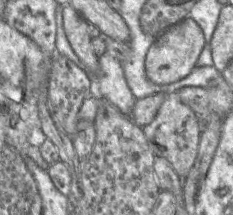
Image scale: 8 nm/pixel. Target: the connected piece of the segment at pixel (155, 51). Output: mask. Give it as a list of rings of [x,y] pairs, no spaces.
[[[184,18],[162,32],[150,46],[145,60],[147,78],[157,85],[168,85],[184,79],[196,67],[204,45],[205,36],[200,25],[192,18]]]

